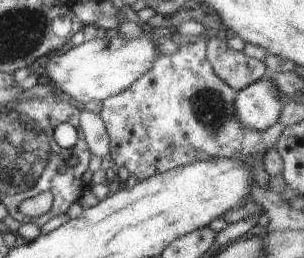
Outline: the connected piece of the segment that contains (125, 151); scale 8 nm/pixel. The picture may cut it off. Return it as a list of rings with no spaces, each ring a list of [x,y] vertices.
[[[203,34],[191,37],[187,43],[179,44],[176,52],[168,56],[158,53],[152,60],[152,66],[128,88],[102,101],[99,116],[109,137],[109,154],[114,169],[122,166],[140,181],[178,166],[205,161],[206,158],[234,158],[250,166],[250,180],[267,193],[265,189],[269,175],[264,171],[262,154],[276,143],[282,127],[276,122],[265,130],[254,131],[242,126],[234,118],[232,98],[235,91],[216,77],[206,57],[209,36]]]

